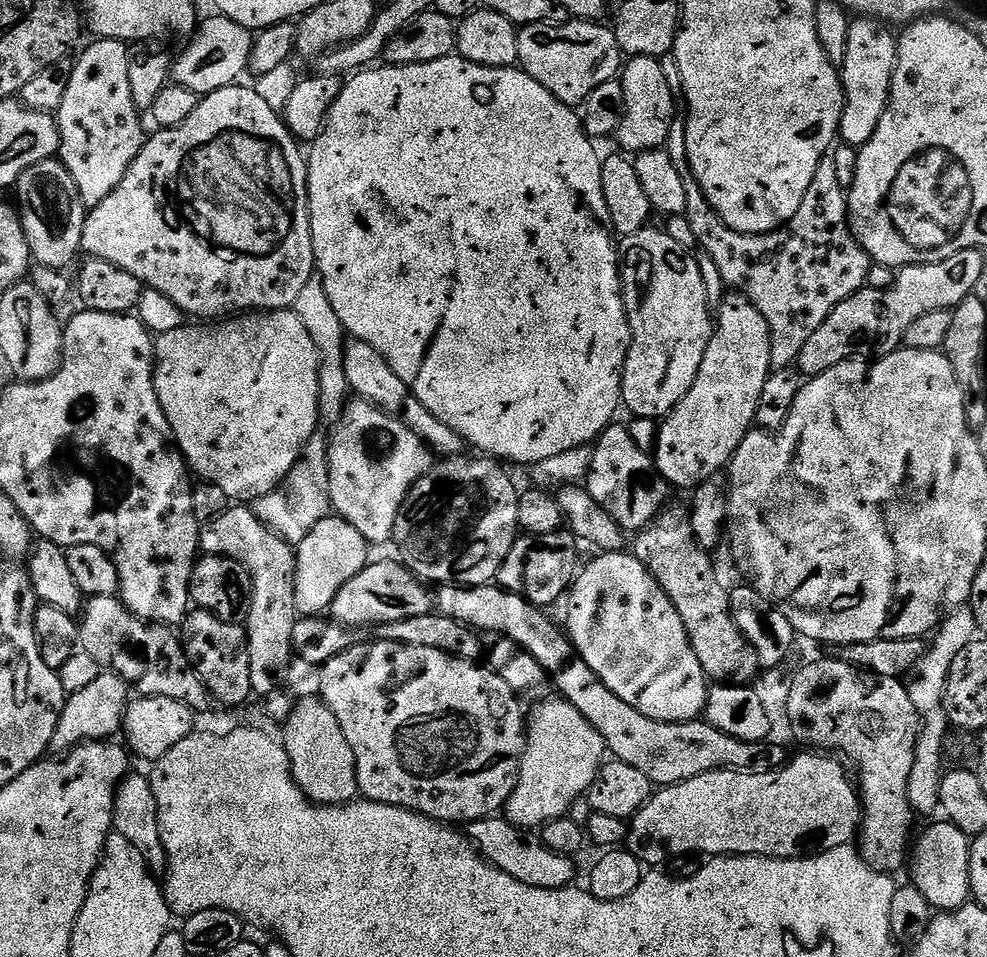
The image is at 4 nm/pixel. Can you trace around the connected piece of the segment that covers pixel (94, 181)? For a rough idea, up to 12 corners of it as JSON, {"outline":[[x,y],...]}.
{"outline":[[129,45],[75,57],[55,113],[58,159],[85,209],[122,182],[146,139]]}

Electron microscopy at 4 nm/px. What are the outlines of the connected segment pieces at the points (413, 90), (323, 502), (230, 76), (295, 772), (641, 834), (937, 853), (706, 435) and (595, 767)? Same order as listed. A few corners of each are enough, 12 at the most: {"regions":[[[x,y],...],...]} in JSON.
{"regions":[[[372,66],[316,272],[465,445],[621,411],[602,159],[519,67]],[[316,431],[252,513],[297,546],[333,515],[328,437]],[[212,14],[171,79],[201,98],[248,72],[253,33]],[[323,700],[282,724],[292,777],[317,806],[358,796],[354,750]],[[835,755],[653,791],[627,847],[800,860],[852,844]],[[947,820],[910,854],[913,887],[935,911],[971,897],[970,838]],[[732,290],[656,469],[695,490],[753,431],[770,326]],[[568,700],[526,720],[506,818],[540,830],[567,817],[606,760]]]}

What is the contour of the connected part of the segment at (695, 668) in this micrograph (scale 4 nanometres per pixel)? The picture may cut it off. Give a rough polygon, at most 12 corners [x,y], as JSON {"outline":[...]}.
{"outline":[[600,552],[566,631],[638,714],[703,717],[710,681],[662,586]]}

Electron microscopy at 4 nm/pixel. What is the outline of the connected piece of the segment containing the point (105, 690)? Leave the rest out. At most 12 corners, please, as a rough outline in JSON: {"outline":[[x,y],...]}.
{"outline":[[104,670],[71,693],[51,751],[121,731],[130,685]]}

